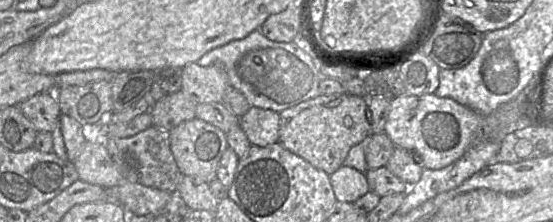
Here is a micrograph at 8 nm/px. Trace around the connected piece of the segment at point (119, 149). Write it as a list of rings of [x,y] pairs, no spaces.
[[[161,127],[149,128],[131,137],[111,137],[105,144],[122,175],[132,183],[174,193],[183,176],[170,148],[170,133]]]

